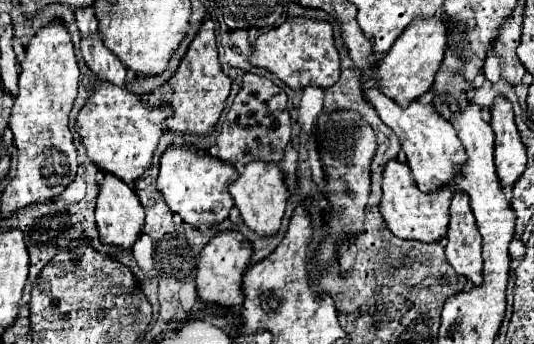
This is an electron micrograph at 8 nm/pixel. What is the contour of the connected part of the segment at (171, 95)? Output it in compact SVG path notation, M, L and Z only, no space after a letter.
M211 19L203 21L201 31L193 39L187 55L183 57L179 71L155 91L155 95L149 95L149 107L159 107L159 105L171 105L173 107L173 117L165 121L165 129L177 135L199 135L207 137L215 131L215 125L221 117L221 111L225 107L225 101L229 97L231 89L231 79L223 73L219 59L217 59L217 45L215 45L215 27Z

